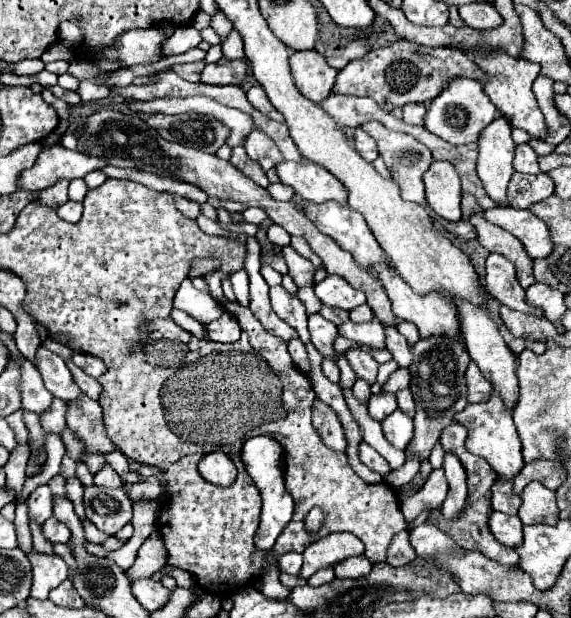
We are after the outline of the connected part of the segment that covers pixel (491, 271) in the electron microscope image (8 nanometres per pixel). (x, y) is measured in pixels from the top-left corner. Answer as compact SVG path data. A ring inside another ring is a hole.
M492 253L486 261L484 289L488 291L490 297L494 297L500 305L504 305L508 309L530 313L530 315L536 315L536 317L544 315L542 309L526 303L526 291L520 287L518 279L516 279L514 265L498 253Z

